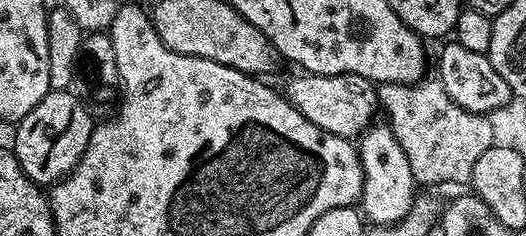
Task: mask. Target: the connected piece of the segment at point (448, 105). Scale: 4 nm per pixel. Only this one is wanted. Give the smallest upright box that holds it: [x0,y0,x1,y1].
[376,76,493,186]

